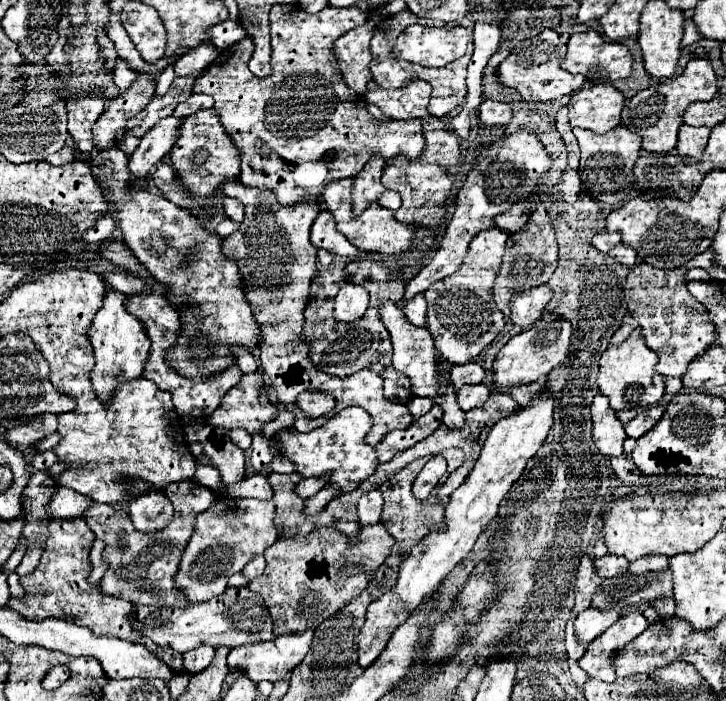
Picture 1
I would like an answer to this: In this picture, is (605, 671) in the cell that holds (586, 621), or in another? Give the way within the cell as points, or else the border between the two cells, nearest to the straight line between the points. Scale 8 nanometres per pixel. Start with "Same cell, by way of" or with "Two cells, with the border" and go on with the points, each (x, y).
Two cells, with the border (588, 645), (603, 634), (607, 628), (618, 622), (623, 613)

